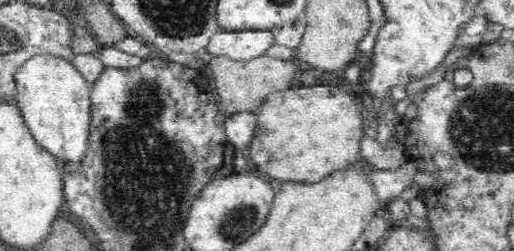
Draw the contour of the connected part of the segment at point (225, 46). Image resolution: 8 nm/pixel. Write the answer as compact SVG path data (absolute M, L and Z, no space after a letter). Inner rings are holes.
M219 30L206 45L204 55L225 56L235 61L249 61L262 56L273 45L271 30L223 31Z

